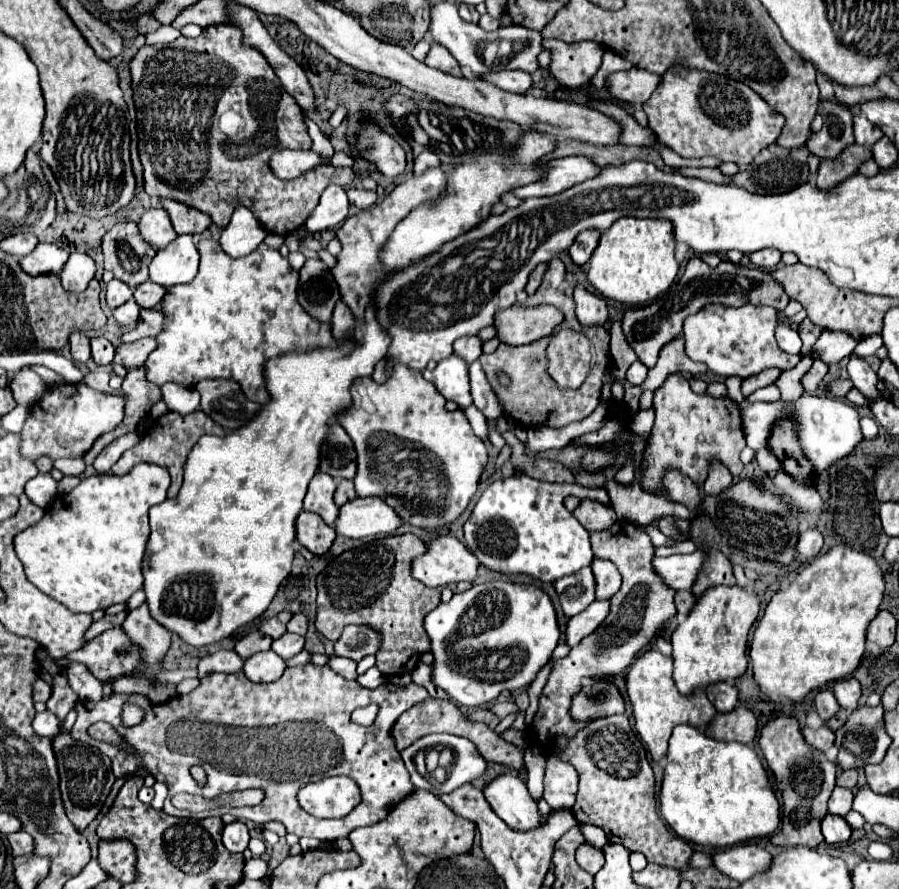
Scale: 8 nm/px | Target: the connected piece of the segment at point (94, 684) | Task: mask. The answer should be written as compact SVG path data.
M67 662L69 670L69 682L71 688L79 694L79 700L101 700L103 698L103 686L101 682L87 670L87 666L79 662Z

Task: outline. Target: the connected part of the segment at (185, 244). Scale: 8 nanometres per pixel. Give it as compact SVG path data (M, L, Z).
M193 234L177 236L167 248L159 250L149 266L149 276L163 288L191 282L199 268L199 252Z

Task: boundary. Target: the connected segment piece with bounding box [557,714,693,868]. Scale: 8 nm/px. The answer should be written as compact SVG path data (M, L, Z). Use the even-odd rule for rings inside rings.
M627 716L597 718L575 738L559 738L557 744L561 746L561 758L571 762L579 772L579 792L573 806L573 814L579 822L603 828L609 842L645 854L647 862L687 868L693 850L685 840L675 836L657 814L655 776L647 752L631 730Z

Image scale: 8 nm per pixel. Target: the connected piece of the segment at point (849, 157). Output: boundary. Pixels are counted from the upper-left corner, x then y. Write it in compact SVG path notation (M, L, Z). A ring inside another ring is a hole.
M859 144L847 146L847 150L843 150L843 154L839 154L837 158L821 160L817 186L819 188L831 188L831 186L839 184L841 180L855 174L857 168L869 158L871 158L871 152L865 146L859 146Z

